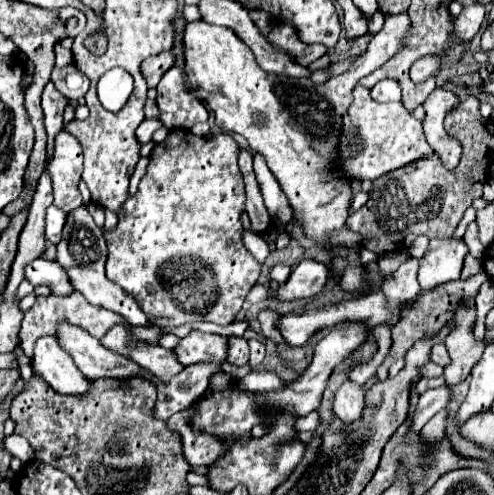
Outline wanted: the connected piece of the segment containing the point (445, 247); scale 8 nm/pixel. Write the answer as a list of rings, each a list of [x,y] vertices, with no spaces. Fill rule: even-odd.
[[[430,240],[430,246],[418,268],[420,288],[434,290],[444,282],[458,280],[466,254],[468,248],[462,240]]]

